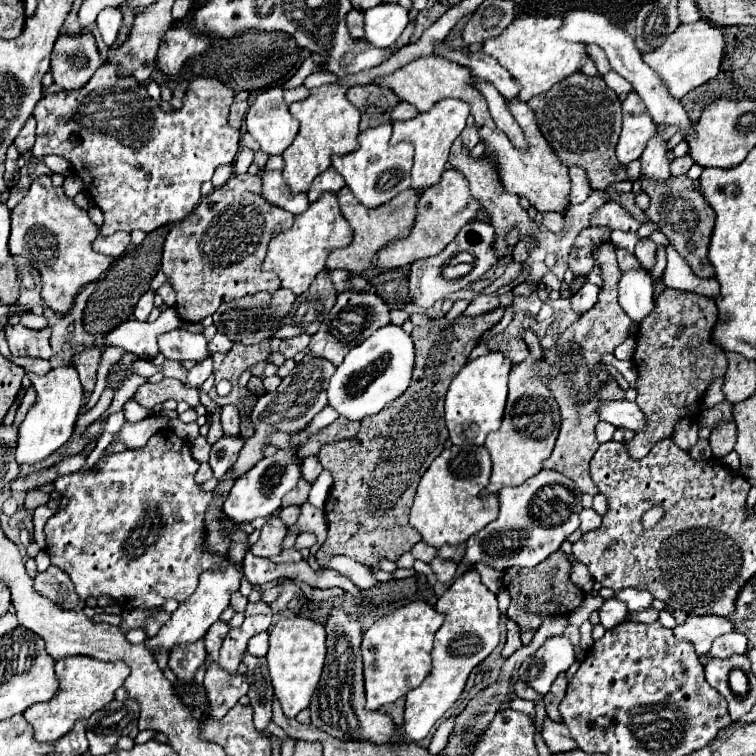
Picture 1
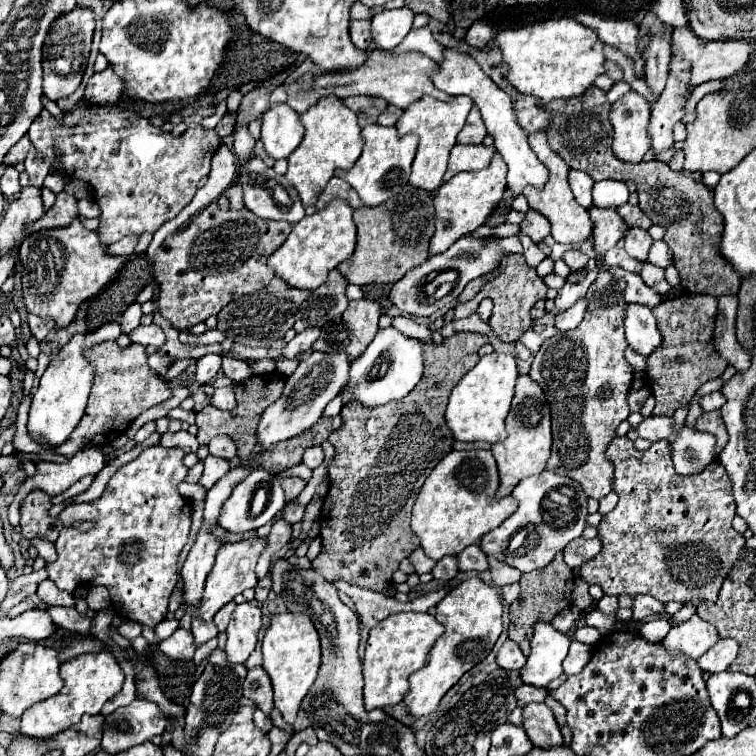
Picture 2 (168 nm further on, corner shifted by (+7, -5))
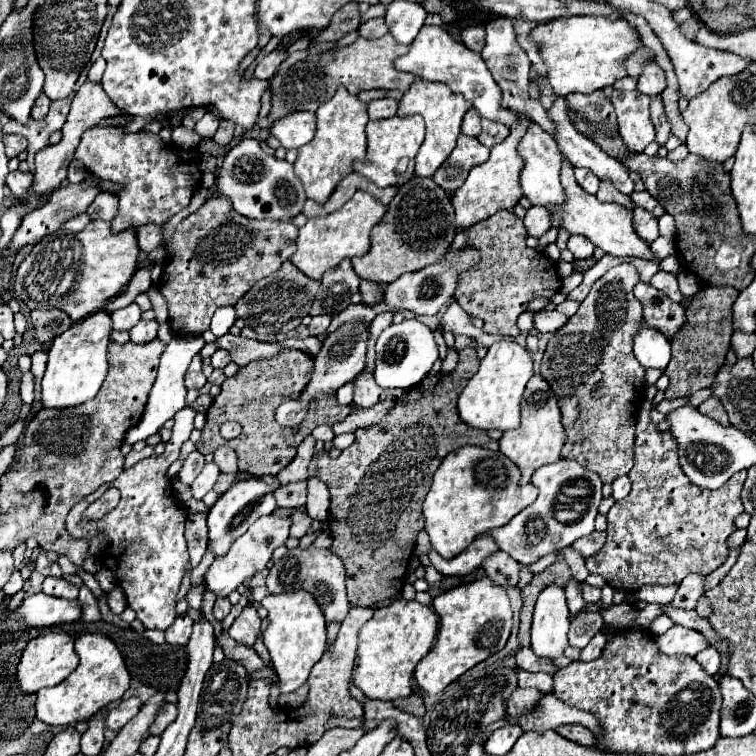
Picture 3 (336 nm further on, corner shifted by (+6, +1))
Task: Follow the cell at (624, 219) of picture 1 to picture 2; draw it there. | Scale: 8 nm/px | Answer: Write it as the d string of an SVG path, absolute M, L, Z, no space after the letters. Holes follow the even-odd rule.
M621 205L617 211L621 211L621 217L625 217L625 221L629 221L629 227L641 227L641 229L649 229L653 225L653 221L639 209L639 205Z

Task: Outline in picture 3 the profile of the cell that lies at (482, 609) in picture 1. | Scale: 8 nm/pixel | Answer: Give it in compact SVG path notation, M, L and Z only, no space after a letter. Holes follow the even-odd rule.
M488 577L476 579L472 583L454 587L432 601L434 611L440 617L440 631L436 645L430 653L416 665L414 679L424 695L436 695L462 673L472 669L476 663L488 659L500 651L512 629L512 609L510 599L502 587L498 587Z

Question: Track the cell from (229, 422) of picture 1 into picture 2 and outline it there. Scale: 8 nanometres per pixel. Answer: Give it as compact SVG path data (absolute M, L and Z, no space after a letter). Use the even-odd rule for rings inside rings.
M215 437L209 443L209 451L211 451L211 455L223 457L223 459L229 459L229 461L237 455L237 449L235 449L233 441L229 441L229 437Z

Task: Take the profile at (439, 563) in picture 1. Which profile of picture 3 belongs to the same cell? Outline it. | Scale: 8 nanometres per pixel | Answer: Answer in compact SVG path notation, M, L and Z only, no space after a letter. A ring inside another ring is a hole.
M482 537L482 539L474 539L474 543L470 543L470 547L462 551L462 555L456 555L456 559L442 559L436 551L430 551L428 557L442 575L468 575L470 571L480 567L480 563L494 551L498 551L494 539Z

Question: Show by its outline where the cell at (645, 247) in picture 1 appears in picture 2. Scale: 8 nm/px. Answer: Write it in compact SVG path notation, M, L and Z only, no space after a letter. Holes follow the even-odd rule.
M631 227L629 233L625 235L625 249L627 249L627 253L631 257L639 259L639 261L645 261L647 259L647 253L649 253L651 243L653 243L653 239L651 239L651 235L645 229Z

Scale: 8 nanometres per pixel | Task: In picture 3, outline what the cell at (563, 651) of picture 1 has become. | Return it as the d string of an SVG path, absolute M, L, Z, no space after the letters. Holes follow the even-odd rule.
M548 585L536 601L532 619L532 649L540 659L556 661L564 655L568 643L570 613L564 591L558 585Z

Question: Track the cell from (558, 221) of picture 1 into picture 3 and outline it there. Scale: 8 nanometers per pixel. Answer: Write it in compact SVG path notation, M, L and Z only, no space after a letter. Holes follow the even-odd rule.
M532 205L532 207L526 211L524 227L526 227L528 235L532 235L532 237L542 237L542 235L552 227L552 217L550 217L550 213L546 211L546 207Z

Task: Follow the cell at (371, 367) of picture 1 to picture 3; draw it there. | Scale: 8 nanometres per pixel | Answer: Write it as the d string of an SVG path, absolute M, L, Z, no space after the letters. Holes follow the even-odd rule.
M404 319L398 325L390 325L376 341L376 369L374 379L382 389L410 389L418 385L438 359L438 347L432 331L418 319Z

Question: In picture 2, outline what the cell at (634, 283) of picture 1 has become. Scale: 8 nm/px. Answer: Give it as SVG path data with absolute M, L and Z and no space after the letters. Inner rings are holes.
M627 305L625 335L629 347L643 357L649 357L661 345L655 315L645 305Z

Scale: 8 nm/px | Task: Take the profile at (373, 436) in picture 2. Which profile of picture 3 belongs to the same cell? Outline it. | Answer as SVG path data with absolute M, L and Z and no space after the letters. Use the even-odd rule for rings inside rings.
M474 347L462 349L462 351L458 353L458 365L456 365L454 371L450 371L450 373L438 371L438 373L426 375L416 387L408 389L408 391L406 391L404 395L400 395L400 397L394 397L394 405L392 405L392 409L384 415L382 423L356 429L356 431L354 431L356 441L354 441L348 449L344 449L344 451L340 453L340 457L336 457L336 459L326 459L326 463L318 463L316 477L318 477L320 481L324 481L324 483L328 485L328 489L330 489L328 531L330 531L330 537L332 537L332 541L334 541L330 549L334 551L334 555L338 555L338 557L342 559L342 563L344 563L344 567L346 567L346 589L348 589L348 599L350 599L350 605L352 605L352 607L372 607L372 605L378 605L380 601L386 601L386 599L390 599L390 597L394 597L394 595L398 595L398 593L402 591L404 577L406 577L406 571L408 571L408 561L410 561L412 551L414 551L416 535L424 529L422 503L424 503L424 497L426 497L426 493L428 493L428 489L430 489L430 485L432 485L432 475L436 473L436 469L438 469L438 465L442 463L442 459L444 459L450 451L454 451L454 449L458 449L458 447L464 447L464 445L480 445L480 447L488 447L488 449L498 449L498 443L496 443L494 439L490 439L486 431L474 429L474 427L462 423L462 419L458 417L458 411L456 411L458 395L462 393L462 389L466 387L466 383L470 381L470 377L478 371L478 365L480 365L480 359L478 359Z

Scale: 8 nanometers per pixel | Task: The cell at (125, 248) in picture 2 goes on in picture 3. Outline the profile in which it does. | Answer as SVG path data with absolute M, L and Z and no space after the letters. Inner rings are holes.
M150 225L150 227L136 227L136 239L138 239L138 247L142 251L152 251L154 247L162 245L162 237L160 237L160 227L158 225Z

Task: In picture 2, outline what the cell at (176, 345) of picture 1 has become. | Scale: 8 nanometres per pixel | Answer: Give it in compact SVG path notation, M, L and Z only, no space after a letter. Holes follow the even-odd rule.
M139 325L137 329L133 329L129 333L133 343L141 343L141 345L155 345L155 347L163 347L165 343L165 333L161 331L159 325Z

